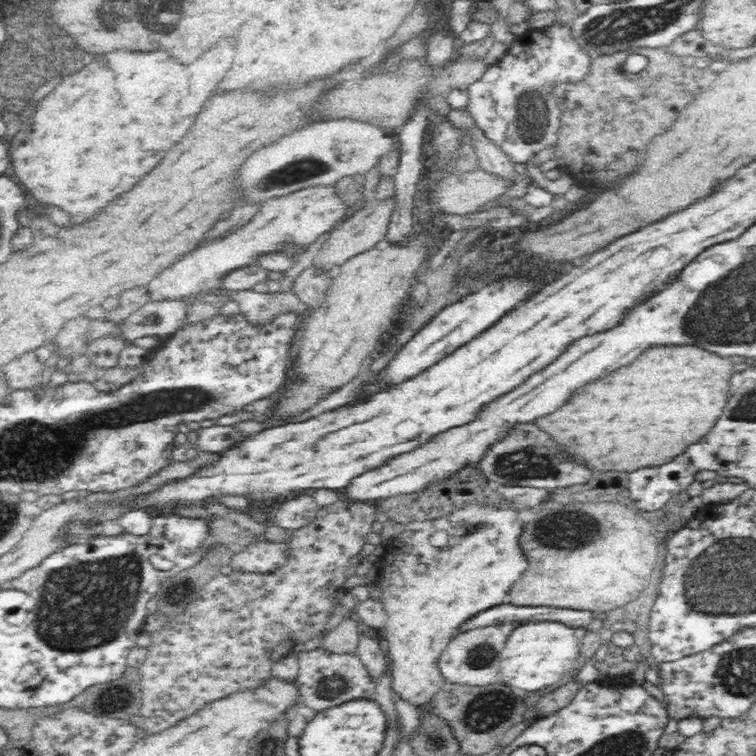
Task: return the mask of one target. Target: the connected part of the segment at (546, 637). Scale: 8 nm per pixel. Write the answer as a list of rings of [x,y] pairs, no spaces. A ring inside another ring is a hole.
[[[540,620],[540,622],[526,622],[512,630],[512,634],[506,640],[506,646],[502,648],[500,664],[501,676],[506,680],[506,686],[524,690],[525,692],[537,692],[542,688],[554,686],[560,680],[568,678],[570,672],[578,670],[583,663],[580,650],[582,650],[581,637],[571,626]],[[580,662],[580,664],[578,664]]]

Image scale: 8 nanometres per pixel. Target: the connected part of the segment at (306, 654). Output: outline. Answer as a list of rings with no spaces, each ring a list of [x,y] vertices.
[[[328,648],[314,650],[302,650],[297,652],[299,662],[299,674],[294,685],[302,692],[302,702],[312,710],[330,710],[338,704],[358,699],[374,700],[374,688],[376,680],[369,675],[369,669],[362,663],[360,656],[342,652],[330,652]]]

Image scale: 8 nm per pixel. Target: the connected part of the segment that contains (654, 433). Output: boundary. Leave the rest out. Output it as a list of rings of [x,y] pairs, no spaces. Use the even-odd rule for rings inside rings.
[[[694,346],[656,348],[654,352],[646,352],[642,362],[624,368],[622,372],[610,376],[610,380],[592,384],[558,414],[540,420],[538,426],[546,428],[546,432],[550,432],[560,444],[570,446],[570,452],[588,460],[596,470],[634,472],[654,464],[668,464],[718,424],[732,396],[734,374],[734,362],[729,357],[724,358]]]

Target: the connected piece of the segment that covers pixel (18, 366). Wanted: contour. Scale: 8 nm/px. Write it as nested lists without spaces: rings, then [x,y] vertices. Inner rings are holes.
[[[35,352],[20,356],[8,366],[3,366],[11,390],[33,391],[41,387],[44,380],[44,362],[38,361]]]

